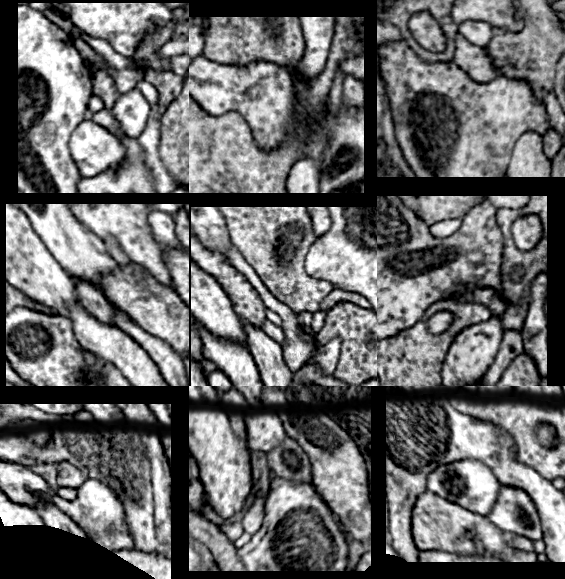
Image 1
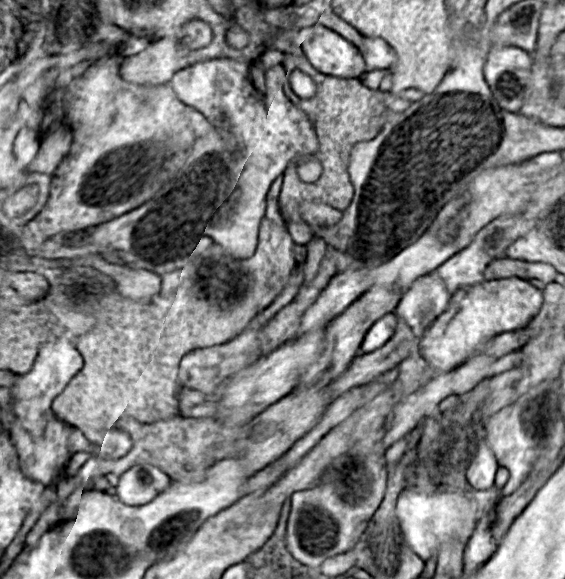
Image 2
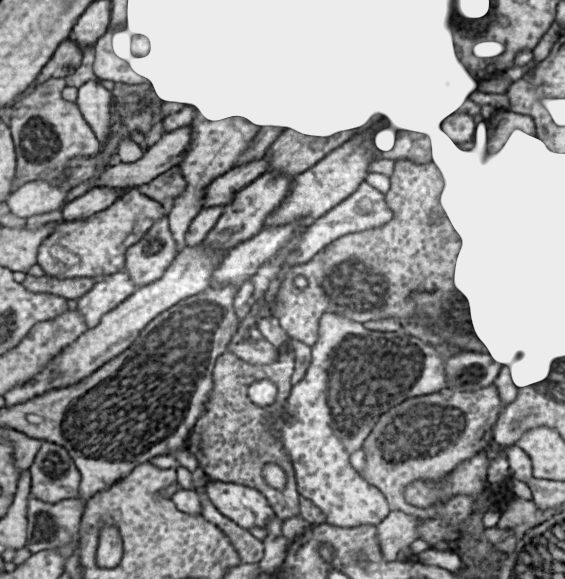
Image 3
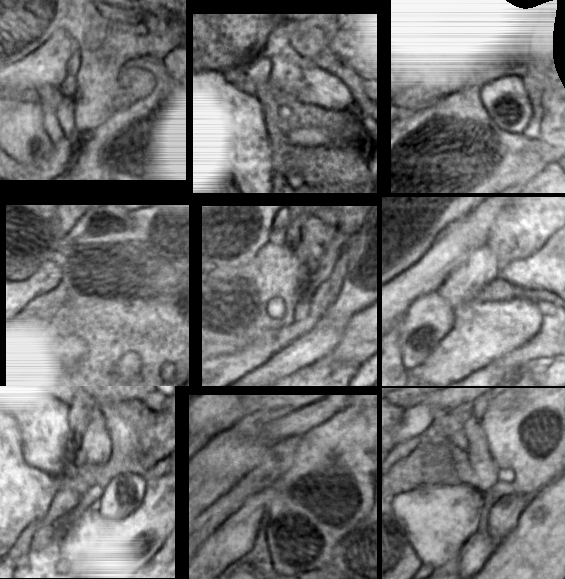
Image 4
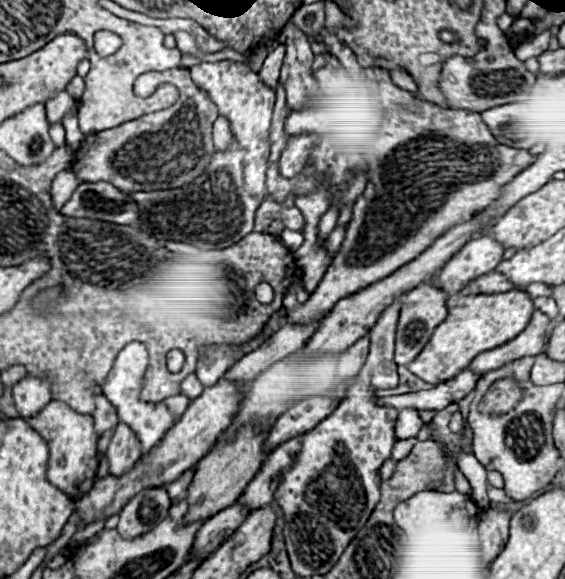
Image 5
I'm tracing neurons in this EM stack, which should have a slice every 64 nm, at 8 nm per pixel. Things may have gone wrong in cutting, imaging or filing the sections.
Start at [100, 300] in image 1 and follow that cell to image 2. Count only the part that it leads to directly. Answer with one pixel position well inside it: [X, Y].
[260, 482]

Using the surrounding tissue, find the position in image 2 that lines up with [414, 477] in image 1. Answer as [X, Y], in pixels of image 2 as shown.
[507, 126]

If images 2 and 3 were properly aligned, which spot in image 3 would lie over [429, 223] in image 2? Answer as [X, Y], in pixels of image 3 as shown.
[137, 336]

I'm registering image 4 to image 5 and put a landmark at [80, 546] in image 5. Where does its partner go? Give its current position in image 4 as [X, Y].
[66, 529]

